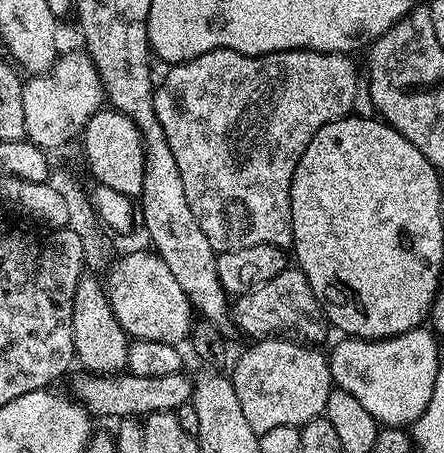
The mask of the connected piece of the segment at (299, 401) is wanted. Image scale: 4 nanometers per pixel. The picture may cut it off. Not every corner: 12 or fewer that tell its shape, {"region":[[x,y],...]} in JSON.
{"region":[[261,338],[231,371],[260,434],[324,413],[328,355]]}

